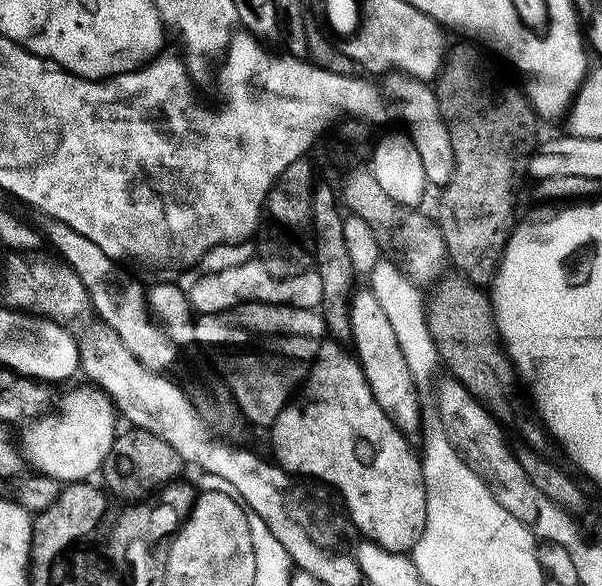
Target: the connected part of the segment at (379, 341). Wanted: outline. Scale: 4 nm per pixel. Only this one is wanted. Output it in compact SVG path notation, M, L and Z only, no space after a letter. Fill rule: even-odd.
M357 288L351 294L349 321L354 355L364 369L366 383L378 399L382 411L405 435L413 435L420 429L420 393L416 390L417 378L406 363L406 355L402 355L402 347L394 335L394 327L390 327L390 319L386 319L386 311L374 299L371 288Z

